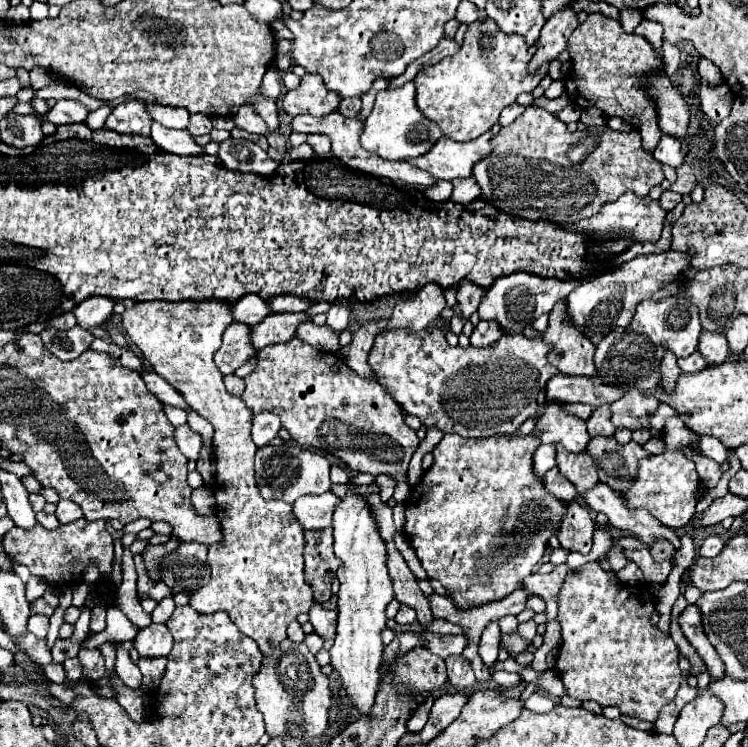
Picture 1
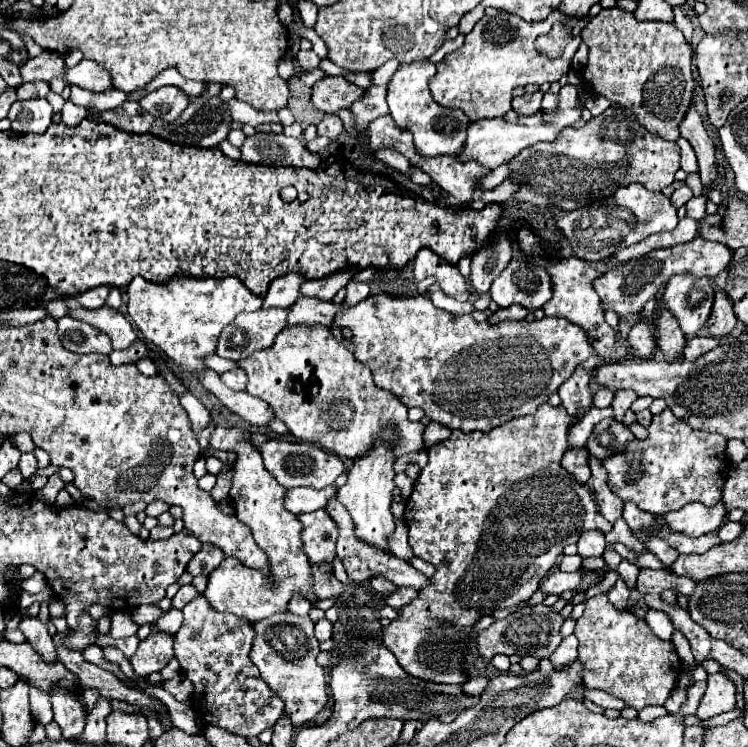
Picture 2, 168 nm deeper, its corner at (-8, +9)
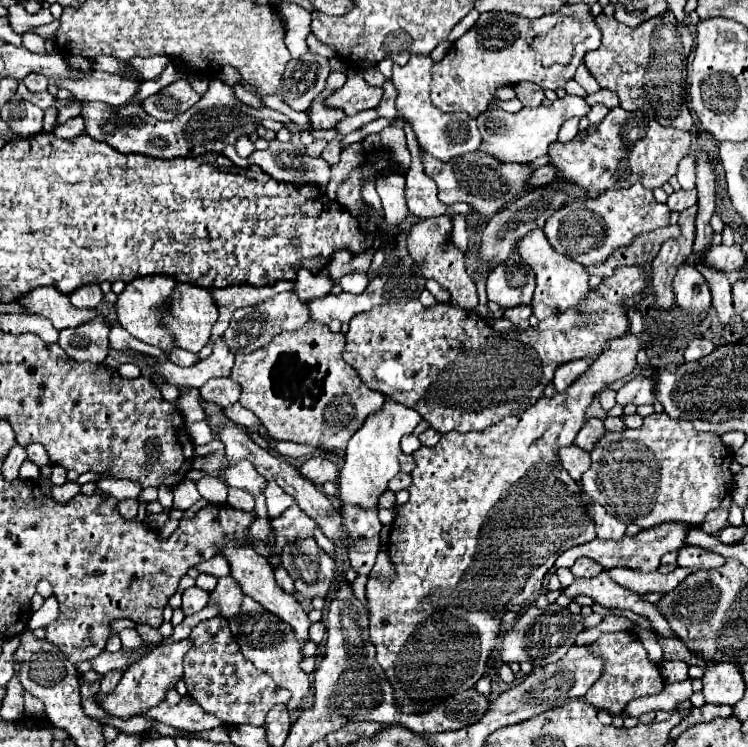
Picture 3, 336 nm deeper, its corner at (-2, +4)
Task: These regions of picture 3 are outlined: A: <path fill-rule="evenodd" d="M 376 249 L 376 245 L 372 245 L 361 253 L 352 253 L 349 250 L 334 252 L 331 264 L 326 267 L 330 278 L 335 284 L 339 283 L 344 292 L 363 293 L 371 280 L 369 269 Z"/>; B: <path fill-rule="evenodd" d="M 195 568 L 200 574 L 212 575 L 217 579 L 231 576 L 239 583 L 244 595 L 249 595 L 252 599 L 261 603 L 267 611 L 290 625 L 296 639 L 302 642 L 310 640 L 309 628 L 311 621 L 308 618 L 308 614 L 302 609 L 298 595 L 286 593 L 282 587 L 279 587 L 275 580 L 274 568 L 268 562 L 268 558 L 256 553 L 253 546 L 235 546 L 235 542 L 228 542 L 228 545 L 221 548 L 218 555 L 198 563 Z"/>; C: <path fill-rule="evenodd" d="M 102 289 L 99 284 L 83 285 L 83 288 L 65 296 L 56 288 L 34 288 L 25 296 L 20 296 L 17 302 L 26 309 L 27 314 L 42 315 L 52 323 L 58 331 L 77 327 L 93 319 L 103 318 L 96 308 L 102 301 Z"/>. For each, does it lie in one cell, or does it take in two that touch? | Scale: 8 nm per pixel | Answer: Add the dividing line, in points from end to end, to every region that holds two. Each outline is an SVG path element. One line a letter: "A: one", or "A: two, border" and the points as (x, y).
A: two, border (368, 272), (348, 272), (339, 282)
B: two, border (219, 554), (228, 562), (231, 575)
C: two, border (69, 296), (69, 300), (75, 306), (93, 309)

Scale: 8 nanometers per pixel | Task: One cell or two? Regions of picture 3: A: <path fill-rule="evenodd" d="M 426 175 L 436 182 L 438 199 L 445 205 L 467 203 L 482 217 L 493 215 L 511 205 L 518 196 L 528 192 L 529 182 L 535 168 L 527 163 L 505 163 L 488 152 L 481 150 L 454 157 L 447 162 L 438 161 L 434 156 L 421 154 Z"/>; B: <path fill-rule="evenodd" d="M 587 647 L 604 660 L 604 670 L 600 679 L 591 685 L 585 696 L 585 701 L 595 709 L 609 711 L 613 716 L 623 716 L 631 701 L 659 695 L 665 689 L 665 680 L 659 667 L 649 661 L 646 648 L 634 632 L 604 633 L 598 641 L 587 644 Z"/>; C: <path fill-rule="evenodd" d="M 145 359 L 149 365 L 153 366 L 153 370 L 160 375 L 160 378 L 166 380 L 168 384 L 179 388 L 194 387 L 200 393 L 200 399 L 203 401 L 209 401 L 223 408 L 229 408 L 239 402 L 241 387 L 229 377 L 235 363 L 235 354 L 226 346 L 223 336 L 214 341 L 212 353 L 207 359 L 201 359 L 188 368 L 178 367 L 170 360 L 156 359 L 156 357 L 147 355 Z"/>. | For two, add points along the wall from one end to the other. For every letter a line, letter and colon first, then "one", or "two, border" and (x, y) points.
A: one
B: one
C: two, border (228, 376), (209, 378), (197, 390)

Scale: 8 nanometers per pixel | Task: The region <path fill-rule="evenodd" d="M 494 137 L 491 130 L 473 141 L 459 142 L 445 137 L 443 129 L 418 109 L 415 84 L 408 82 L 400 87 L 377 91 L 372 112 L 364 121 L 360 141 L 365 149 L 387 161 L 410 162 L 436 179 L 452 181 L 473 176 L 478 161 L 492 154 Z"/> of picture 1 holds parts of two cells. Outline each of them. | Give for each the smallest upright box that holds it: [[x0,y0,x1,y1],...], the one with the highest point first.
[[360,82,445,162],[409,130,494,180]]

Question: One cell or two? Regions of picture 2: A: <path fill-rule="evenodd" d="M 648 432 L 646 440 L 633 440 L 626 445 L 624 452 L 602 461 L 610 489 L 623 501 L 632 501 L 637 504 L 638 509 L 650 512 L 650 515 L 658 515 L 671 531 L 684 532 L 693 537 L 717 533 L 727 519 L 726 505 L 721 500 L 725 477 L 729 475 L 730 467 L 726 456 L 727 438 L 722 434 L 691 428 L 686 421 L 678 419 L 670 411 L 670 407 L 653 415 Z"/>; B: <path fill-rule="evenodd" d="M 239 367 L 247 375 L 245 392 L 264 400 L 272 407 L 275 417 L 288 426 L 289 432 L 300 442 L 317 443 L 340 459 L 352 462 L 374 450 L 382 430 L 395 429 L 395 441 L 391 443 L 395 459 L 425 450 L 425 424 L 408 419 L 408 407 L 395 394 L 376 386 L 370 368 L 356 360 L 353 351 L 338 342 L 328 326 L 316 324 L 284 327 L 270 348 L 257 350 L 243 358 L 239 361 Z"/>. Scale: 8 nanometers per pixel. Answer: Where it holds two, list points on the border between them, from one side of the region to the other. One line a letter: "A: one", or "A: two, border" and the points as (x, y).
A: two, border (720, 500), (711, 506), (698, 501), (686, 503), (679, 509), (668, 511), (659, 517)
B: one

